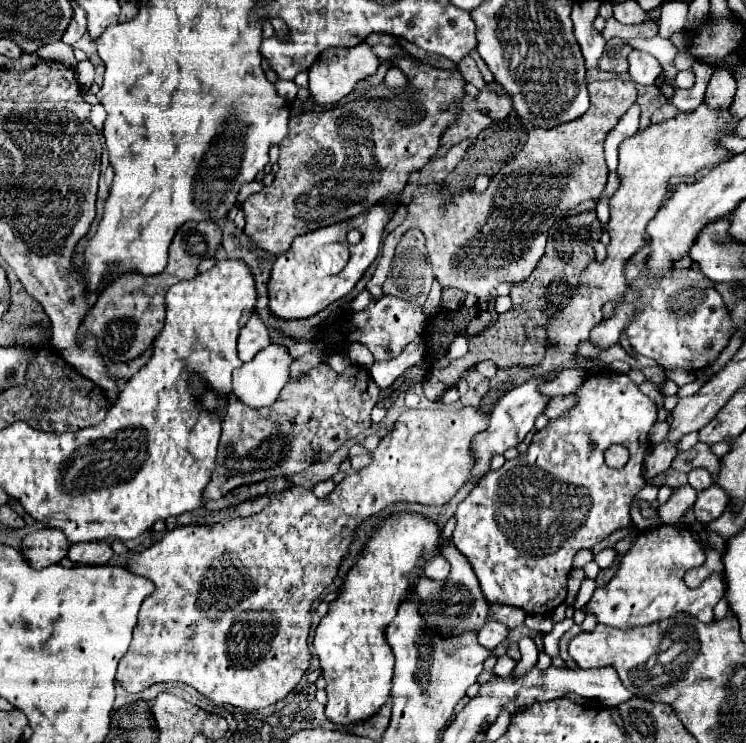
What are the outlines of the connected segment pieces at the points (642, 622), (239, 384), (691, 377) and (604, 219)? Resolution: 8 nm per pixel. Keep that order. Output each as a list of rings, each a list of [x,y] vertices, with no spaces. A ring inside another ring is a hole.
[[[660,524],[656,528],[644,530],[634,546],[620,560],[616,576],[606,586],[596,588],[584,610],[594,614],[598,624],[624,630],[648,626],[652,622],[676,616],[678,612],[686,612],[692,618],[710,624],[712,610],[716,602],[724,596],[722,574],[710,574],[698,588],[688,588],[684,584],[686,570],[702,566],[704,560],[706,554],[688,524]]]
[[[270,344],[264,350],[260,350],[258,356],[254,356],[254,360],[242,364],[236,372],[232,372],[232,384],[234,384],[234,398],[238,398],[242,404],[250,406],[250,408],[264,408],[264,406],[272,406],[280,394],[280,390],[286,386],[286,382],[290,380],[290,364],[292,364],[292,356],[288,354],[288,350],[284,346],[278,344]]]
[[[682,369],[665,370],[666,378],[672,380],[679,387],[695,380],[695,373]]]
[[[604,198],[604,199],[599,199],[597,206],[596,206],[596,213],[597,217],[601,223],[602,227],[605,227],[605,225],[609,221],[610,217],[610,212],[609,212],[609,200],[610,198]]]

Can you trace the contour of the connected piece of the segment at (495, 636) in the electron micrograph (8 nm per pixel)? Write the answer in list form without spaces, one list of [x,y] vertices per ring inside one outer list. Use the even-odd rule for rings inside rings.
[[[488,622],[488,624],[484,624],[484,628],[480,628],[478,642],[486,650],[494,652],[494,648],[506,640],[506,634],[508,634],[508,628],[504,624],[500,624],[500,622]]]

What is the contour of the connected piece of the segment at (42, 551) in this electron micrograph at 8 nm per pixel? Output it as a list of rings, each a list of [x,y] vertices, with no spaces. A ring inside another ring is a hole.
[[[42,528],[42,530],[28,534],[22,540],[20,552],[24,558],[28,558],[28,562],[34,568],[46,568],[46,566],[58,564],[66,556],[68,546],[70,542],[66,540],[62,530]]]

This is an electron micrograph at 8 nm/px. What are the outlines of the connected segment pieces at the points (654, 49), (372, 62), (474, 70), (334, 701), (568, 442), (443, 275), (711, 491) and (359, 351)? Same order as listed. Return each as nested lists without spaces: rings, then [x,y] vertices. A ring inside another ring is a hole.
[[[654,36],[654,38],[648,38],[648,40],[646,38],[630,38],[630,40],[624,40],[624,44],[636,48],[636,50],[644,50],[644,52],[652,54],[662,64],[664,80],[674,86],[674,78],[676,78],[678,70],[674,68],[672,60],[674,60],[678,48],[670,40],[666,40],[662,36]]]
[[[366,42],[358,44],[356,48],[330,48],[326,50],[320,60],[310,68],[308,76],[310,76],[310,98],[314,100],[314,106],[320,108],[328,108],[338,104],[344,96],[348,96],[356,84],[368,76],[372,76],[380,66],[380,58],[372,52],[372,46],[368,46]]]
[[[464,56],[464,58],[458,62],[458,70],[460,70],[462,78],[464,78],[468,84],[472,84],[472,86],[476,86],[476,88],[484,88],[484,86],[486,86],[486,82],[482,80],[482,74],[480,74],[476,62],[474,62],[470,56]]]
[[[398,514],[386,520],[372,534],[370,542],[364,548],[362,558],[358,558],[358,566],[352,568],[344,580],[342,594],[338,600],[330,604],[328,614],[320,620],[314,634],[314,650],[320,656],[322,676],[326,680],[326,718],[336,724],[356,724],[372,718],[388,700],[394,672],[394,654],[390,644],[386,642],[386,626],[394,620],[398,606],[406,598],[412,588],[414,578],[422,572],[424,564],[438,554],[440,546],[440,530],[432,520],[420,518],[416,514]]]
[[[608,372],[608,374],[596,374],[596,376],[588,376],[576,390],[576,404],[558,420],[550,420],[546,428],[538,430],[532,438],[532,444],[528,446],[528,450],[524,454],[520,454],[514,460],[508,460],[500,470],[490,470],[484,480],[480,480],[474,490],[458,504],[456,512],[454,512],[454,520],[456,520],[456,528],[454,528],[454,546],[468,558],[468,562],[474,568],[474,574],[480,582],[482,594],[488,600],[488,604],[508,604],[514,608],[524,610],[526,614],[550,614],[556,606],[560,606],[566,600],[566,582],[572,570],[572,560],[576,556],[578,550],[582,548],[594,548],[598,542],[602,542],[606,536],[610,536],[614,530],[624,528],[630,522],[630,504],[632,498],[646,486],[646,480],[642,476],[642,462],[644,462],[644,454],[648,448],[648,430],[652,428],[652,424],[656,422],[656,404],[644,396],[640,392],[640,388],[630,380],[628,374],[618,374],[618,372]],[[610,444],[622,444],[630,450],[630,460],[622,470],[614,470],[608,468],[604,462],[604,450]]]
[[[608,80],[608,82],[590,82],[590,108],[584,116],[580,116],[574,122],[562,124],[552,130],[534,128],[528,134],[528,142],[524,148],[498,172],[490,178],[490,186],[482,194],[474,194],[466,190],[464,194],[452,198],[448,204],[444,204],[444,196],[440,192],[430,192],[426,196],[418,196],[408,206],[408,216],[402,226],[392,230],[384,238],[382,258],[378,262],[378,268],[368,282],[368,290],[374,294],[374,298],[382,296],[382,284],[386,280],[386,272],[390,268],[390,262],[394,258],[394,248],[402,234],[416,226],[426,236],[426,246],[430,254],[430,264],[434,270],[436,280],[442,288],[460,288],[464,292],[470,292],[478,298],[488,296],[498,284],[502,282],[522,282],[532,274],[536,264],[540,262],[546,246],[546,236],[550,226],[562,218],[568,210],[576,208],[580,202],[586,200],[598,200],[608,178],[608,168],[604,162],[604,140],[606,134],[618,124],[618,120],[628,112],[628,108],[636,102],[636,86],[630,80]]]
[[[712,484],[710,488],[698,492],[698,500],[694,504],[694,514],[700,522],[712,522],[716,520],[724,508],[728,506],[728,494],[718,488],[718,484]]]
[[[352,346],[352,350],[348,352],[348,358],[352,360],[352,364],[360,364],[360,368],[364,368],[364,370],[370,370],[372,368],[372,364],[376,362],[374,360],[374,356],[366,350],[366,346]]]

